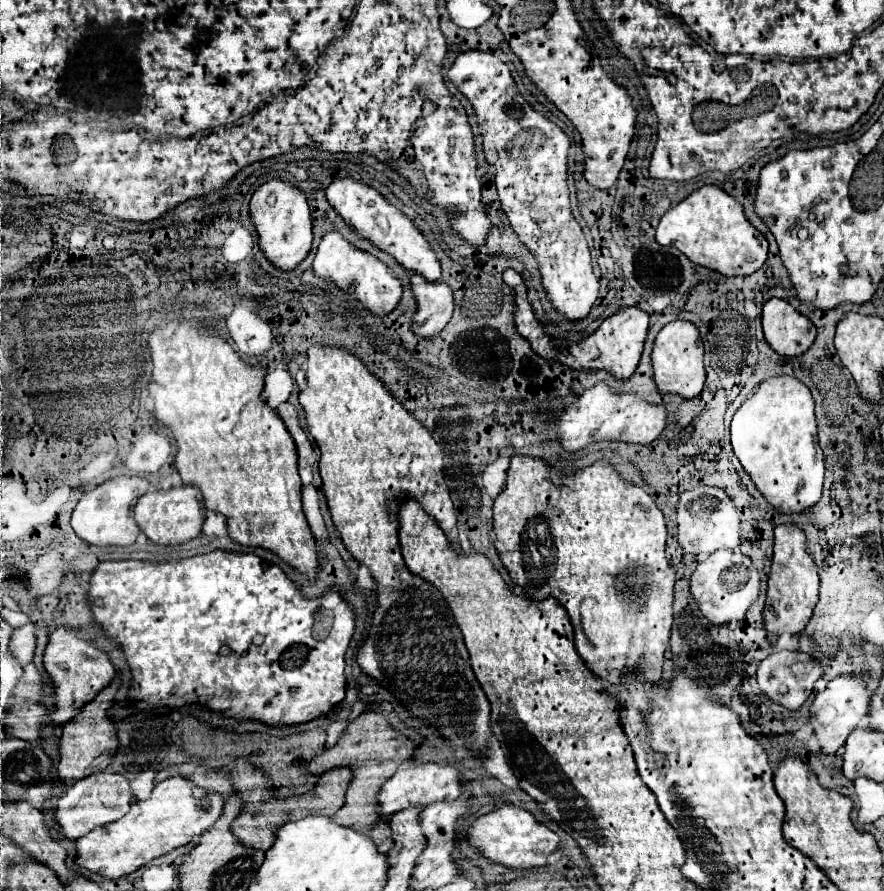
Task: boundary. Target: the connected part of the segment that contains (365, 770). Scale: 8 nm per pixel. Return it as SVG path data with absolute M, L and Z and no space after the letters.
M368 711L368 713L362 713L358 719L354 719L346 727L344 735L340 737L340 741L334 747L324 749L320 755L316 755L310 761L310 771L324 773L324 771L338 767L338 765L350 765L354 769L354 777L352 777L352 783L346 793L346 803L332 817L332 821L338 825L346 825L346 827L352 827L356 831L366 833L378 845L380 853L388 853L392 849L390 825L378 813L376 793L380 791L384 781L394 775L398 765L406 759L412 759L412 757L414 757L414 743L410 739L404 739L402 733L398 733L380 711Z

